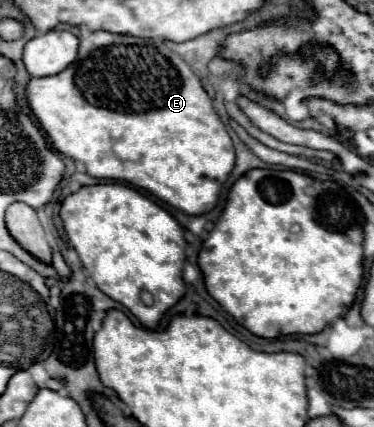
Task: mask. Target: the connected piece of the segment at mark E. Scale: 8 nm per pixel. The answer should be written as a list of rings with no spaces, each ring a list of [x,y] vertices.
[[[93,31],[91,35],[87,35],[81,41],[81,63],[75,61],[67,69],[63,69],[57,75],[51,75],[51,77],[31,79],[29,85],[27,85],[27,99],[29,99],[29,105],[31,105],[33,113],[35,113],[35,117],[41,123],[43,131],[53,141],[55,149],[59,153],[63,153],[63,155],[73,157],[75,161],[85,163],[89,175],[93,175],[97,179],[117,179],[117,181],[125,181],[125,183],[129,183],[133,187],[147,189],[157,199],[161,199],[161,201],[169,203],[171,207],[181,209],[183,213],[189,213],[189,215],[209,213],[217,205],[221,187],[227,181],[231,169],[235,167],[235,147],[233,147],[233,141],[231,141],[223,121],[219,119],[219,115],[217,115],[217,111],[213,107],[211,97],[203,89],[199,77],[191,71],[191,67],[175,51],[165,47],[163,39],[139,39],[139,37],[117,35],[117,33],[109,33],[109,31]]]

